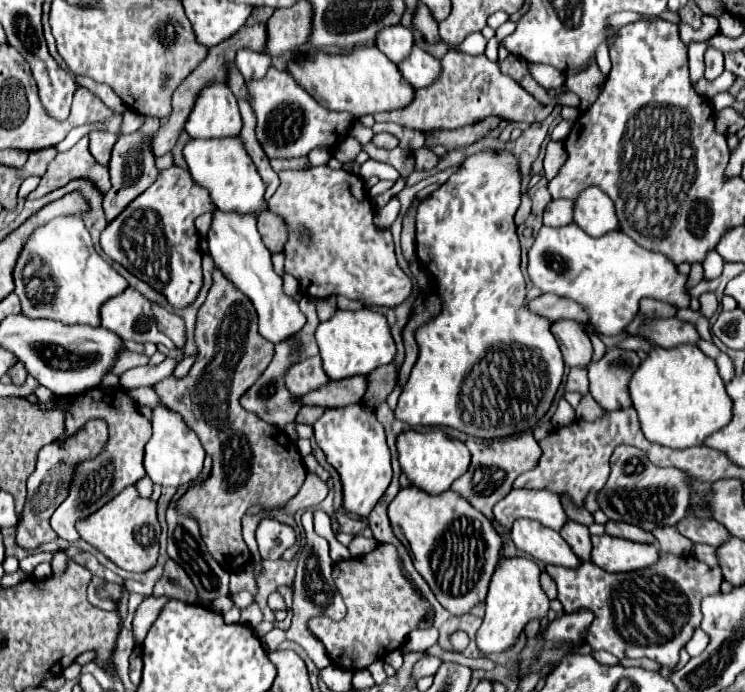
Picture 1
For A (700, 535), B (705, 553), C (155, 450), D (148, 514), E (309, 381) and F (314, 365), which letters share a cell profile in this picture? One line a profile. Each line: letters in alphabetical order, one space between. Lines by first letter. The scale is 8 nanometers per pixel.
A
B
C
D
E F

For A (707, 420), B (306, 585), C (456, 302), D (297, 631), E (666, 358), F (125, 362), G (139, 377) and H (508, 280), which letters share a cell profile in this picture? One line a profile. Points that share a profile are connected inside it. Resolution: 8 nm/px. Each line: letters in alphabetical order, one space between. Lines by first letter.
A E
B D
C H
F
G

